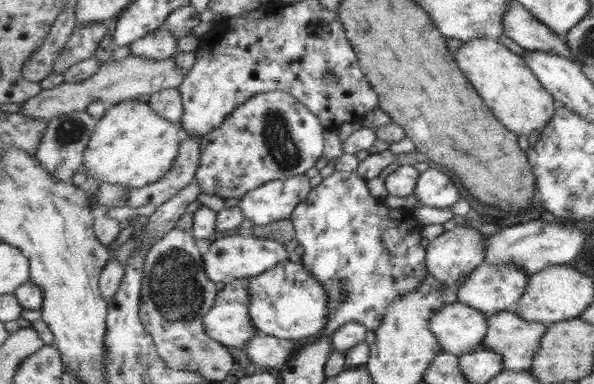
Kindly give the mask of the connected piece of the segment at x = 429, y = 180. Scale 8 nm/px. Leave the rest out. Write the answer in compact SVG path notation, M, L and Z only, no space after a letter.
M430 167L418 176L413 197L423 206L443 209L459 199L459 191L445 173Z

